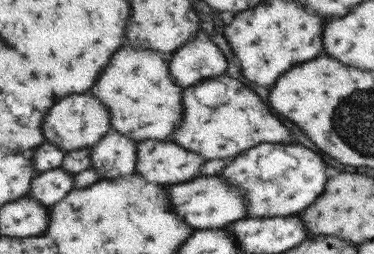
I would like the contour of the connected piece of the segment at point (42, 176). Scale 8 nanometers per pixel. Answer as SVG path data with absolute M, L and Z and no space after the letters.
M62 167L41 172L32 178L27 196L50 207L60 202L73 189L74 176L74 173L66 172Z

